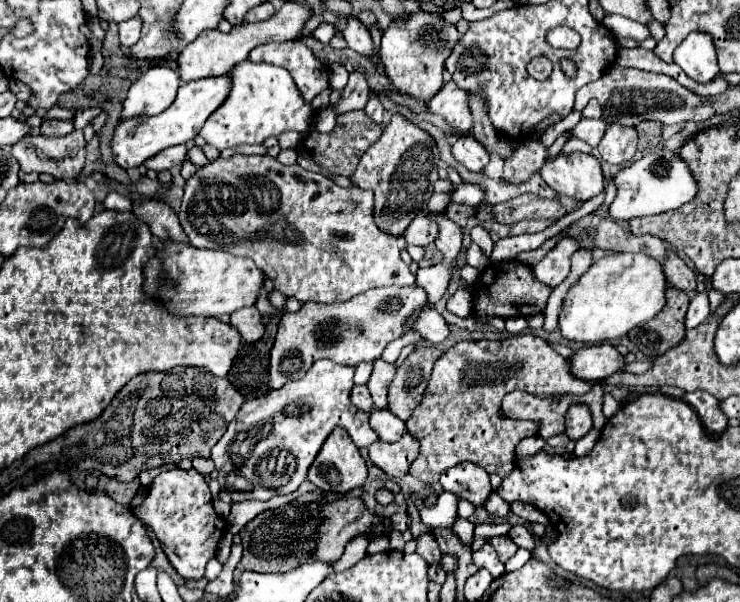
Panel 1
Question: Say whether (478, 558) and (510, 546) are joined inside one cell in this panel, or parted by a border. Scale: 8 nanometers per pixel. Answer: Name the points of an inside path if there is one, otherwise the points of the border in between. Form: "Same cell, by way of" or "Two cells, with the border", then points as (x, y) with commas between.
Two cells, with the border (487, 542), (493, 545), (493, 548), (495, 548), (495, 550), (497, 551), (499, 560), (503, 564), (505, 564)

